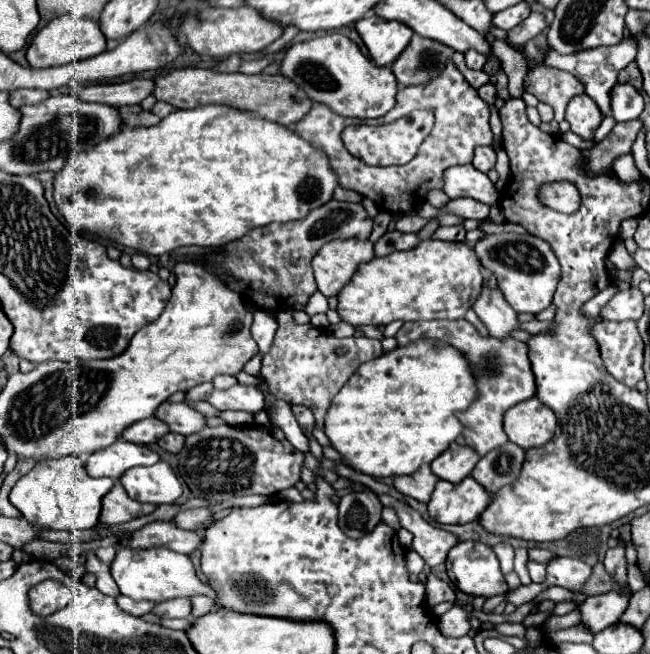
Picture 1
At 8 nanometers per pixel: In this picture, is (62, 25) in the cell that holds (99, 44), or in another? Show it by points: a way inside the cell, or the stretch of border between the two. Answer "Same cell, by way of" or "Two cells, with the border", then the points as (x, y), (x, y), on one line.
Same cell, by way of (88, 37)

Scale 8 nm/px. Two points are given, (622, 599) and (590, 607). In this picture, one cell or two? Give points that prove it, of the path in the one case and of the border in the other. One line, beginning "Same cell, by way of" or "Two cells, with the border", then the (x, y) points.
Same cell, by way of (593, 612)

